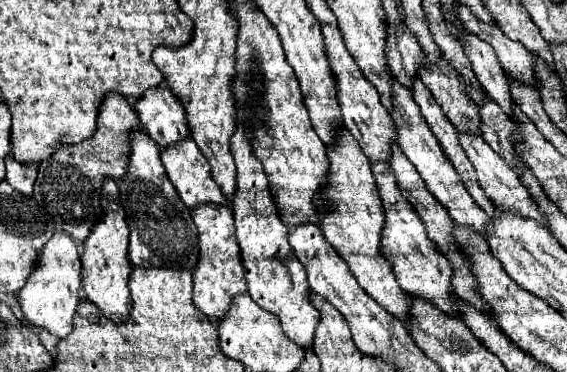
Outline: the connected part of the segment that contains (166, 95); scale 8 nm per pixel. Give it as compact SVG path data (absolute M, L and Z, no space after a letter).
M168 86L150 88L140 100L134 102L144 130L160 146L168 148L190 136L186 110Z

